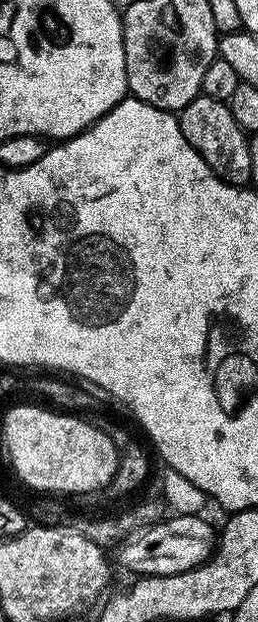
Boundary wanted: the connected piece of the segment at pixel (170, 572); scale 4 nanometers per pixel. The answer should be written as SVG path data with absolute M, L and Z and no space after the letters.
M173 514L162 522L149 526L120 543L116 547L117 562L133 576L154 578L155 576L175 576L179 572L191 572L212 556L217 548L218 527L212 526L201 514Z

